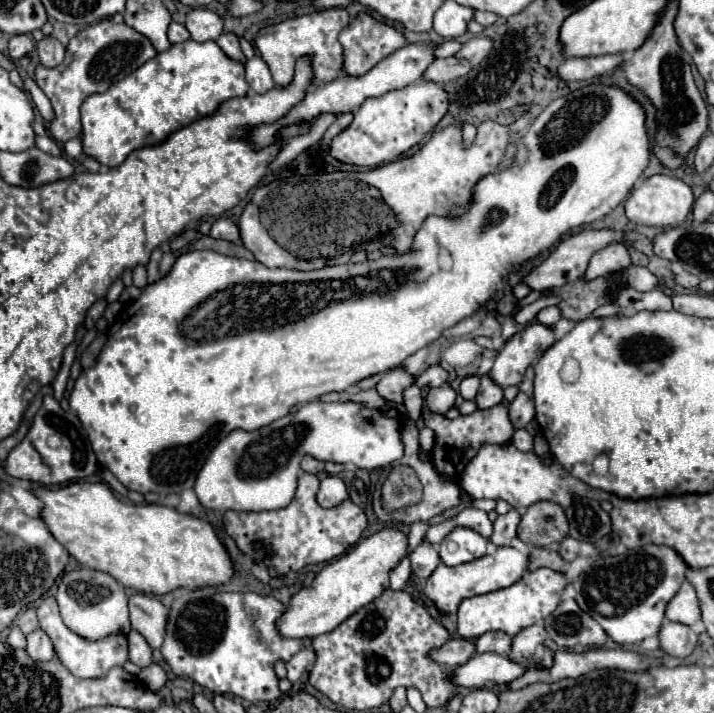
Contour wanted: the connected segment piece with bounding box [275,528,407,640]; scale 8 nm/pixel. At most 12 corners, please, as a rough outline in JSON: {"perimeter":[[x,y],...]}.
{"perimeter":[[395,528],[365,538],[295,592],[275,626],[317,638],[389,586]]}

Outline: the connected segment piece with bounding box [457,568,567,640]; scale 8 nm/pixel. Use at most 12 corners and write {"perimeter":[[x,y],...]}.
{"perimeter":[[527,572],[463,600],[457,632],[515,636],[559,606],[567,576]]}

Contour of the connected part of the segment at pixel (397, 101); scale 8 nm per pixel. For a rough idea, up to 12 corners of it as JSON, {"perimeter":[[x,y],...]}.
{"perimeter":[[419,80],[367,98],[331,140],[343,164],[391,162],[447,112]]}

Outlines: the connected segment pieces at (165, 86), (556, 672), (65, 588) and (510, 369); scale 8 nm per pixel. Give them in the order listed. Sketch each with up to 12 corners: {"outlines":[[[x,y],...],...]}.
{"outlines":[[[213,42],[157,54],[81,106],[83,154],[129,152],[245,96]],[[557,650],[549,670],[529,666],[509,688],[579,678],[597,668],[645,670],[631,650]],[[89,568],[57,582],[63,622],[97,642],[129,632],[127,592]],[[545,324],[513,334],[495,358],[491,378],[519,384],[555,342]]]}

